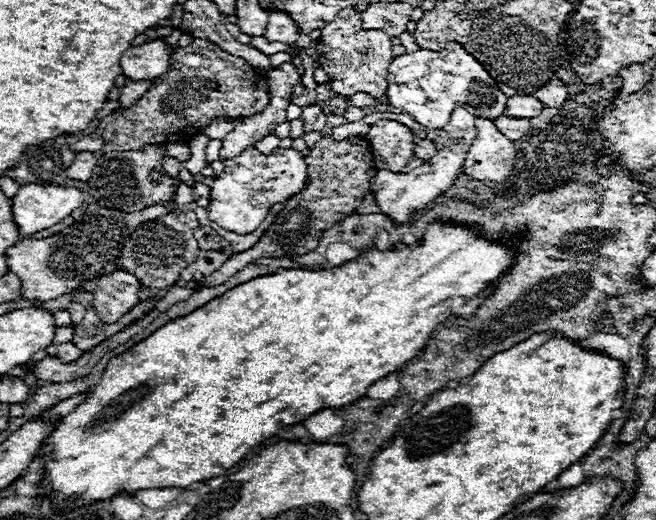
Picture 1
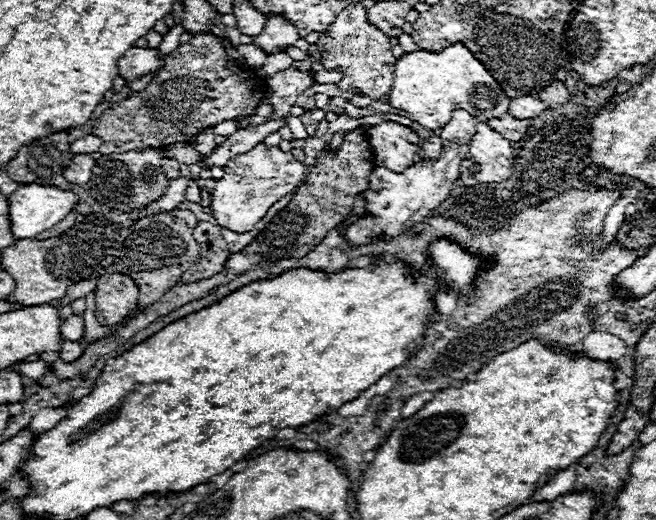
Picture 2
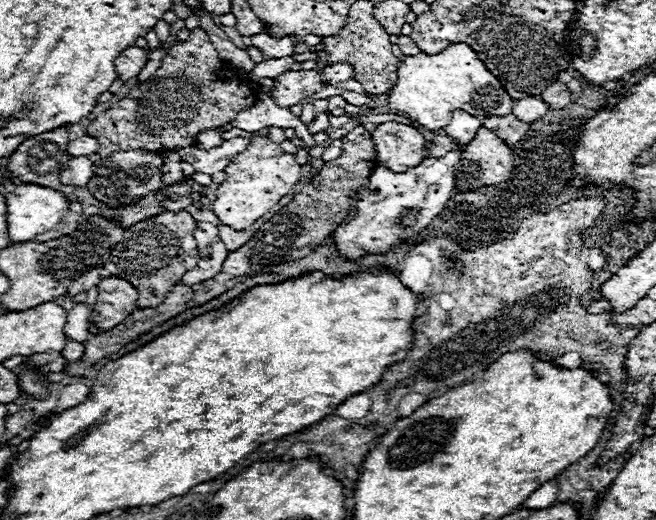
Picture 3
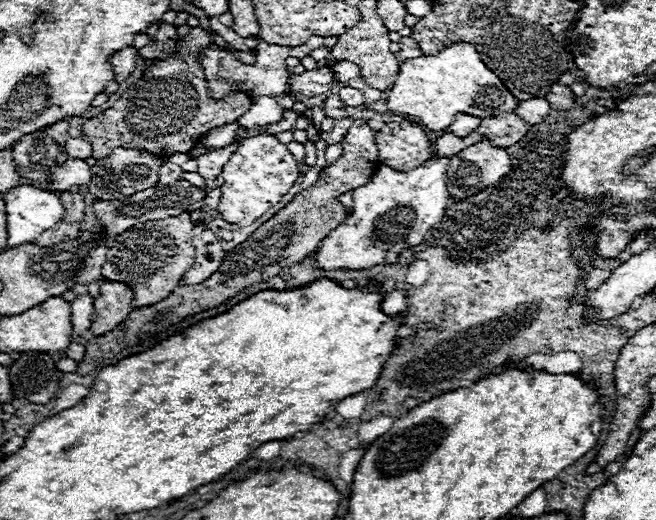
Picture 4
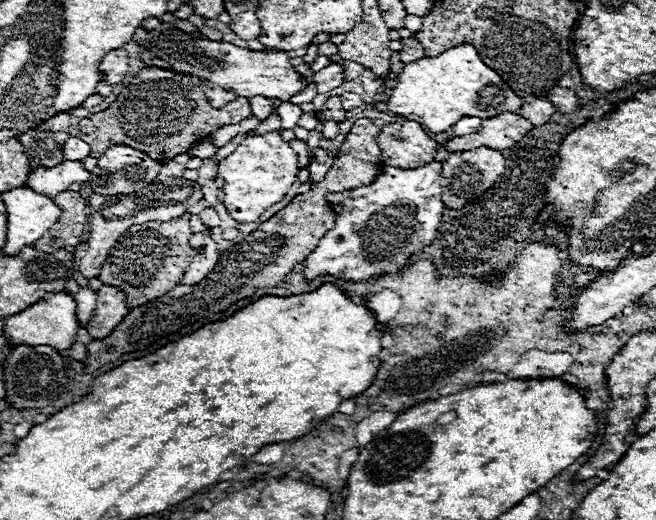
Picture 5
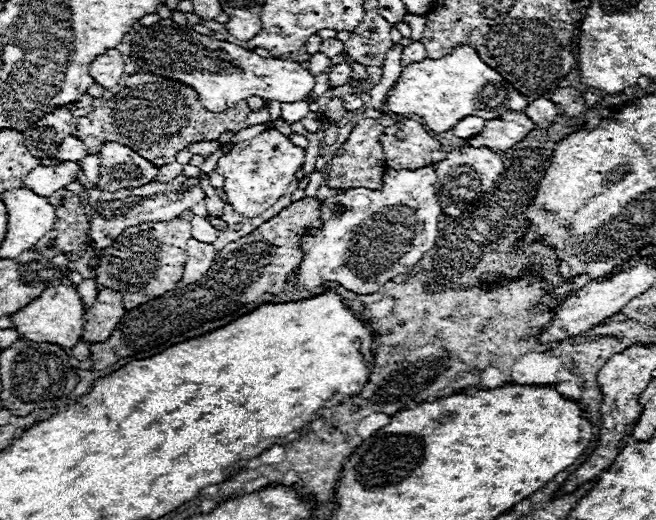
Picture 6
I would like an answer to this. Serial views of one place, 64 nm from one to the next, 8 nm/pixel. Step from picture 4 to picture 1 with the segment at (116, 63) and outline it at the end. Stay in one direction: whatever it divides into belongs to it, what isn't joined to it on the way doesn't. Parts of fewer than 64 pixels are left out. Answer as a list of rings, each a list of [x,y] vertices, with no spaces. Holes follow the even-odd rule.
[[[164,38],[146,40],[142,46],[128,48],[122,58],[120,66],[128,78],[142,80],[142,78],[156,78],[168,72],[170,56],[174,48],[170,48]]]

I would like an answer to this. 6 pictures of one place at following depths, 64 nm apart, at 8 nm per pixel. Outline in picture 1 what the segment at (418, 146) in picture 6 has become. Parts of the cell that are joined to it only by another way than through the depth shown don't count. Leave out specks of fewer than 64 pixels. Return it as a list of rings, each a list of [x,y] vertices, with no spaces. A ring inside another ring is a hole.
[[[378,120],[366,134],[378,170],[400,172],[414,152],[414,134],[408,126],[394,120]]]

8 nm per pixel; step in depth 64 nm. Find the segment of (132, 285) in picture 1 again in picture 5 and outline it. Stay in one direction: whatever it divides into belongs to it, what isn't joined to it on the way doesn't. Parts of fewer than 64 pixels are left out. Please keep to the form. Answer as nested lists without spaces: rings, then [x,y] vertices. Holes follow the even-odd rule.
[[[102,286],[96,294],[96,308],[86,326],[92,338],[106,338],[130,312],[126,304],[126,294],[118,286]]]

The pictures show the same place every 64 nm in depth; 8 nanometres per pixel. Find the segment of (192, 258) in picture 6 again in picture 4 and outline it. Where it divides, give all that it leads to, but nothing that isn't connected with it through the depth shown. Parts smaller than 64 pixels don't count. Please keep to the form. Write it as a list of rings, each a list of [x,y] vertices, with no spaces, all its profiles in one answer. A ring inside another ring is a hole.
[[[206,224],[194,226],[192,242],[194,242],[194,248],[196,248],[196,262],[184,274],[182,284],[200,284],[200,282],[208,280],[220,268],[220,264],[226,256],[216,234]]]

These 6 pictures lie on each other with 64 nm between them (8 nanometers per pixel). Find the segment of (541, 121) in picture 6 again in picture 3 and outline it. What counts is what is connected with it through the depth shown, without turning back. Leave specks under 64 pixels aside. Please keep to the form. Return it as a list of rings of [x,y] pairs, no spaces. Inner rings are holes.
[[[520,98],[512,104],[512,114],[516,114],[516,118],[524,118],[524,122],[534,122],[542,118],[546,112],[548,104],[540,98]]]

